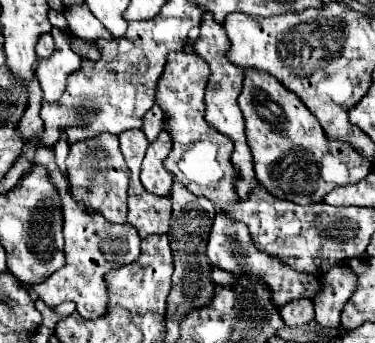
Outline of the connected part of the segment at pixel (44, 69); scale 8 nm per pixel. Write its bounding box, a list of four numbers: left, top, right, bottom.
[36,27,80,101]

